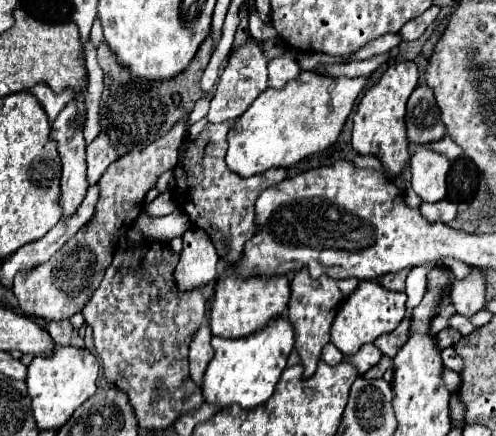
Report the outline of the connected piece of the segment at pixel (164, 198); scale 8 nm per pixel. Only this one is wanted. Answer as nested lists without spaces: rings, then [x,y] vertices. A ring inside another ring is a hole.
[[[160,193],[150,205],[146,205],[146,213],[152,215],[152,217],[158,217],[158,215],[168,215],[176,209],[176,203],[174,203],[174,197],[172,193]]]

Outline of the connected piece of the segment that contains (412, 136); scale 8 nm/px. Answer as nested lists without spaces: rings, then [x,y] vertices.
[[[420,85],[408,99],[406,127],[410,143],[432,143],[440,141],[446,135],[446,125],[440,119],[440,109],[434,101],[430,87]]]

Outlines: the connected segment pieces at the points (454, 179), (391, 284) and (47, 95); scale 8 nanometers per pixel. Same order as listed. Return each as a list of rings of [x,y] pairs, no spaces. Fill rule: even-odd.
[[[462,157],[452,163],[452,169],[448,173],[448,197],[450,201],[456,203],[470,203],[478,191],[480,183],[480,171],[478,167]]]
[[[402,269],[400,273],[388,273],[384,277],[378,277],[378,283],[388,291],[404,291],[408,273],[410,273],[410,269]]]
[[[34,85],[32,89],[28,89],[28,93],[32,93],[36,97],[36,101],[42,105],[42,109],[44,109],[46,117],[50,119],[50,123],[56,119],[56,113],[60,113],[60,109],[68,101],[72,101],[72,97],[74,97],[74,93],[60,93],[60,95],[56,95],[46,85]]]

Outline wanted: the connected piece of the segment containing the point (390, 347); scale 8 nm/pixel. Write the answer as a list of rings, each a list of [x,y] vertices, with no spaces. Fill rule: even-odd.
[[[404,319],[402,325],[398,325],[392,333],[386,333],[384,337],[378,337],[378,339],[374,341],[374,345],[376,345],[384,355],[394,357],[394,355],[398,353],[398,349],[404,345],[406,337],[408,337],[408,319]]]

